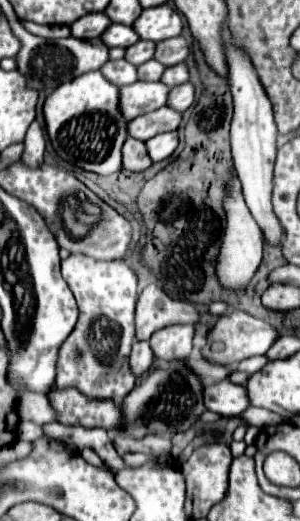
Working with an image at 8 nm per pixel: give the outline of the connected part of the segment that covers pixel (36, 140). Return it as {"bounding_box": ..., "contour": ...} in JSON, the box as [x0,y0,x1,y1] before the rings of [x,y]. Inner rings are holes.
{"bounding_box":[22,120,46,164],"contour":[[[34,120],[26,132],[26,138],[24,138],[24,154],[22,154],[22,160],[26,160],[26,164],[42,164],[42,156],[44,156],[44,146],[46,146],[46,140],[44,140],[44,130],[42,126]]]}

